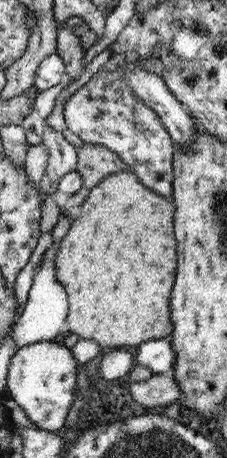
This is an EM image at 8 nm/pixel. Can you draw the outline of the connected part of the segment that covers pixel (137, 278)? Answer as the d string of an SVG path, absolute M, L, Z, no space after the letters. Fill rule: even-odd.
M119 171L91 190L83 205L83 217L74 220L57 256L58 276L70 295L69 331L80 338L94 339L104 351L170 337L175 329L171 295L179 260L178 241L173 235L173 203L155 195L133 172Z

